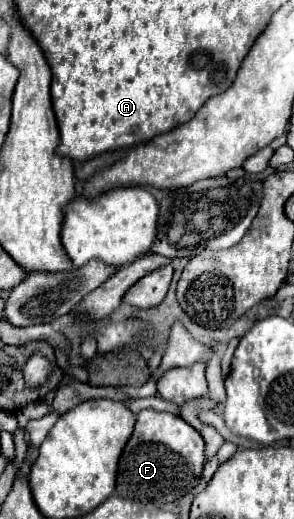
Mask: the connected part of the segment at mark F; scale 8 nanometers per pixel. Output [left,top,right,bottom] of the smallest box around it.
[116,410,204,502]

